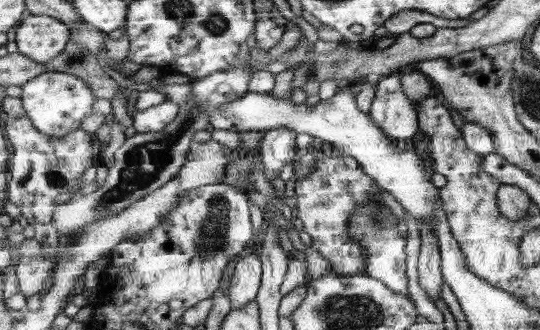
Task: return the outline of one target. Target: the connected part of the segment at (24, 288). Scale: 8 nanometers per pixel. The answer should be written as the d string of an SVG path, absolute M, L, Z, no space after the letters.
M20 256L16 267L20 281L19 289L27 299L32 295L41 295L47 291L55 264L46 257Z

